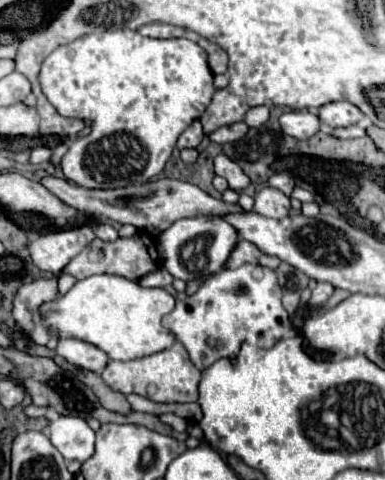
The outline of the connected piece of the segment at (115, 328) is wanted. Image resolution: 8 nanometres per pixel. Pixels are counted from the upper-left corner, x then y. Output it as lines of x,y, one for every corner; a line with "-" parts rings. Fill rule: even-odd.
96,274
88,276
84,280
78,280
68,294
60,296
54,302
48,302
42,306
40,314
44,318
44,324
58,332
60,338
78,338
84,342
90,342
104,350
112,360
134,360
142,356
150,356
156,352
162,352
174,344
174,334
162,326
164,314
174,310
176,298
166,292
164,288
144,288
134,280
116,276
116,274

